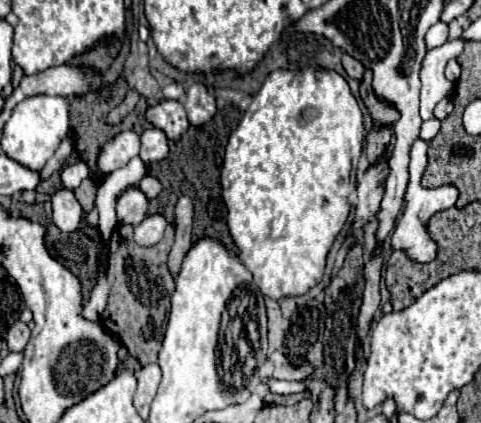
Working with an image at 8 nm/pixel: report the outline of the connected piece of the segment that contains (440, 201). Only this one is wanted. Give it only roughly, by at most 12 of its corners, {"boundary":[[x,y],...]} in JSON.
{"boundary":[[428,143],[410,151],[406,211],[392,235],[392,249],[427,263],[438,247],[424,223],[456,203],[454,185],[424,189]]}

